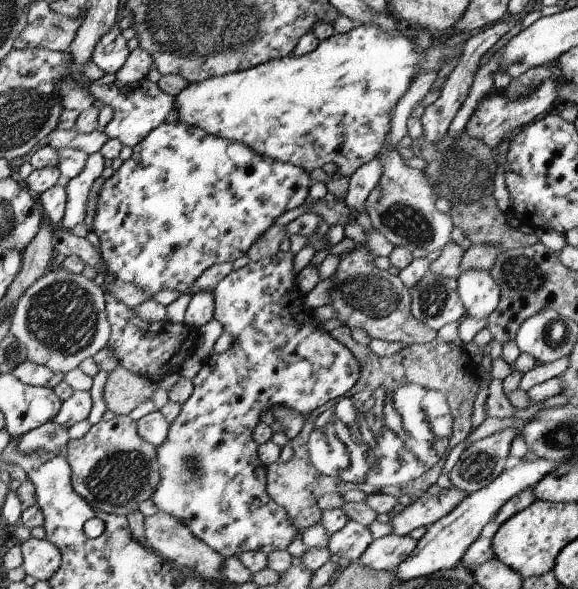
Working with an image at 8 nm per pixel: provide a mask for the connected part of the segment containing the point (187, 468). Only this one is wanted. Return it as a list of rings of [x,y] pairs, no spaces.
[[[278,250],[270,257],[261,258],[256,262],[248,261],[243,267],[230,271],[214,287],[214,290],[211,292],[213,294],[214,305],[213,319],[222,325],[224,332],[230,334],[232,344],[224,352],[220,354],[212,353],[204,360],[196,376],[191,378],[193,389],[190,396],[184,404],[181,404],[180,412],[178,412],[176,418],[169,424],[165,442],[161,442],[160,446],[155,448],[159,477],[155,489],[149,498],[152,500],[152,504],[156,506],[159,512],[169,514],[177,521],[182,522],[199,541],[202,541],[206,546],[209,546],[214,552],[221,554],[224,558],[231,557],[232,555],[241,555],[244,551],[260,551],[267,556],[267,554],[274,551],[283,551],[294,538],[299,538],[301,534],[294,528],[286,511],[271,500],[265,488],[267,486],[266,466],[260,462],[257,455],[258,445],[252,438],[252,431],[255,424],[258,424],[258,421],[260,421],[260,414],[270,410],[276,404],[280,404],[280,406],[295,410],[298,414],[306,417],[312,410],[322,406],[324,402],[344,396],[346,391],[354,386],[358,378],[359,364],[354,355],[343,344],[332,338],[328,331],[314,323],[313,309],[305,303],[306,294],[298,289],[295,281],[296,275],[292,269],[293,258],[294,254],[290,251],[282,252]]]

